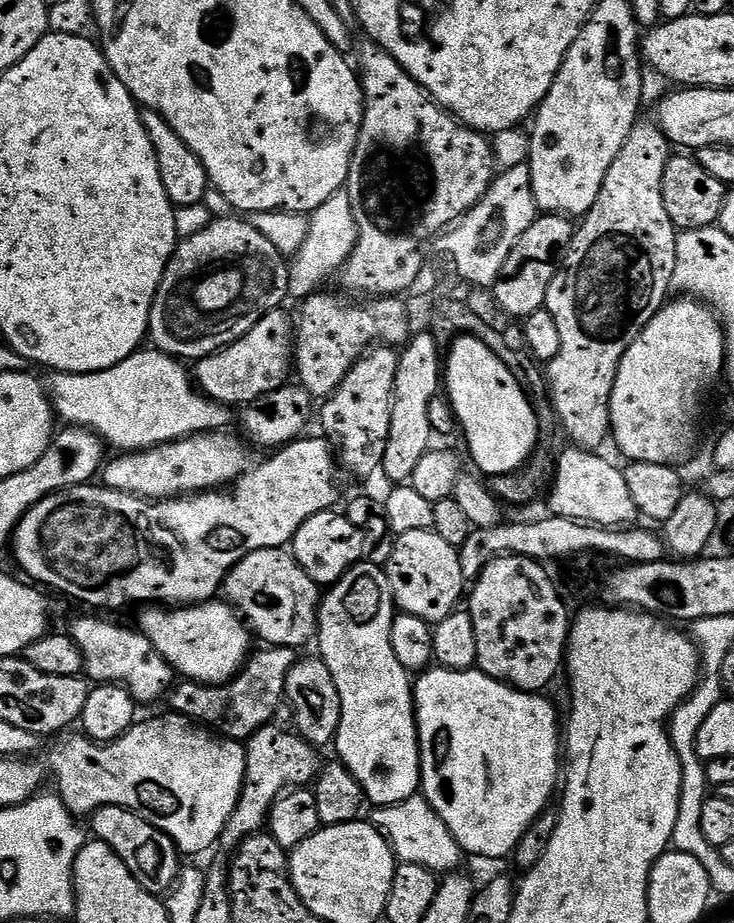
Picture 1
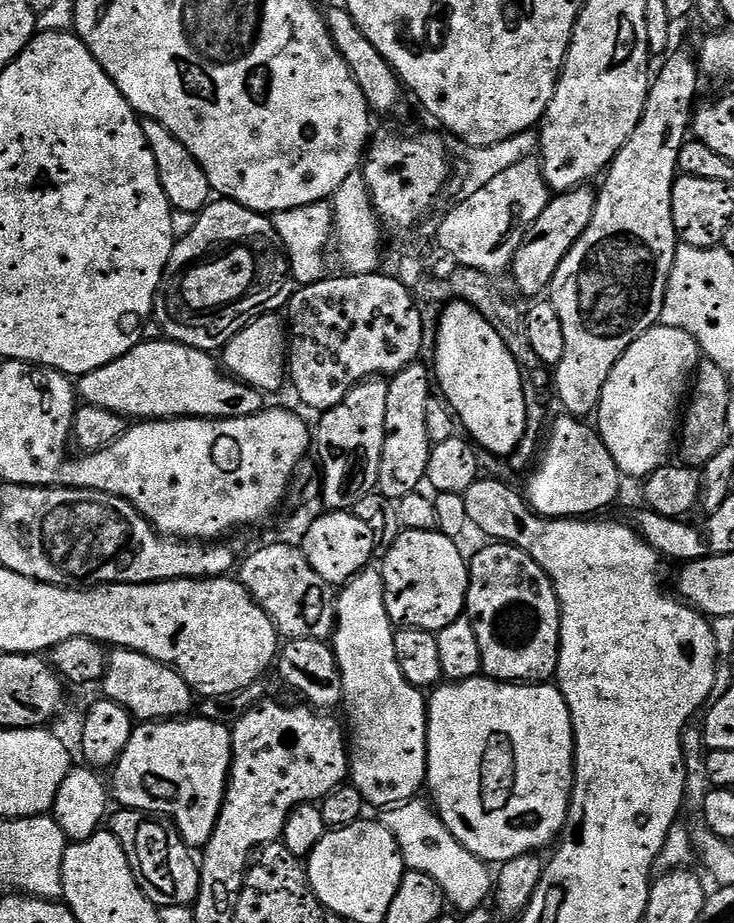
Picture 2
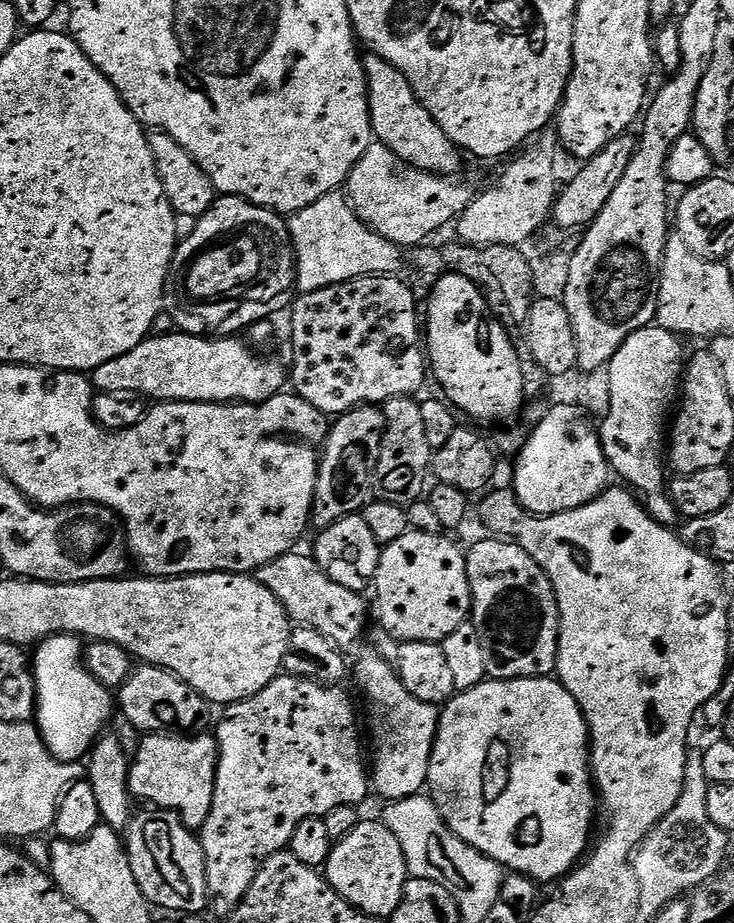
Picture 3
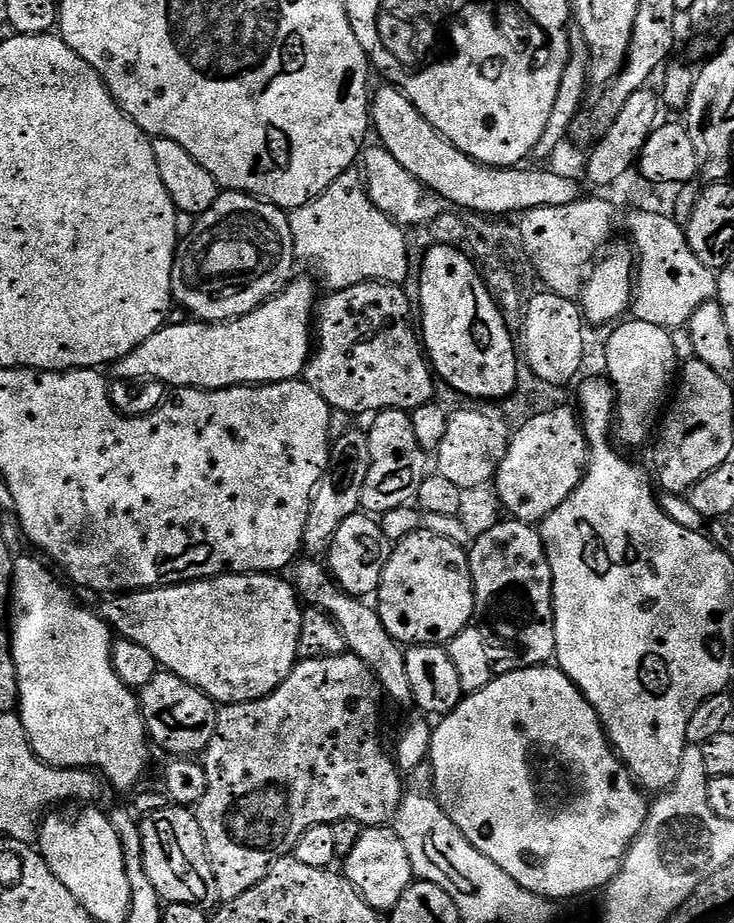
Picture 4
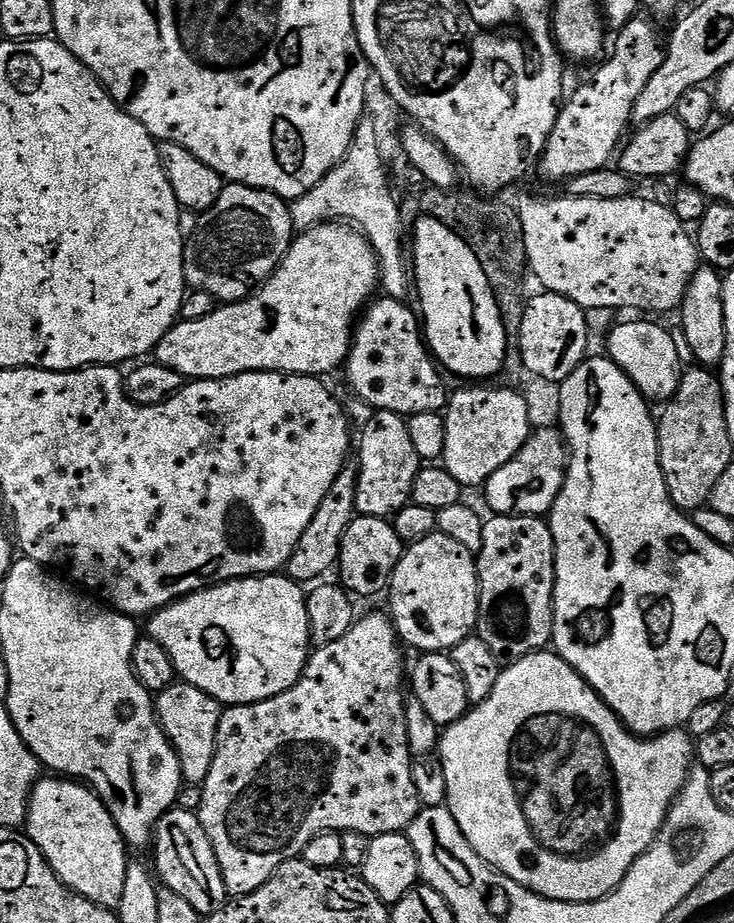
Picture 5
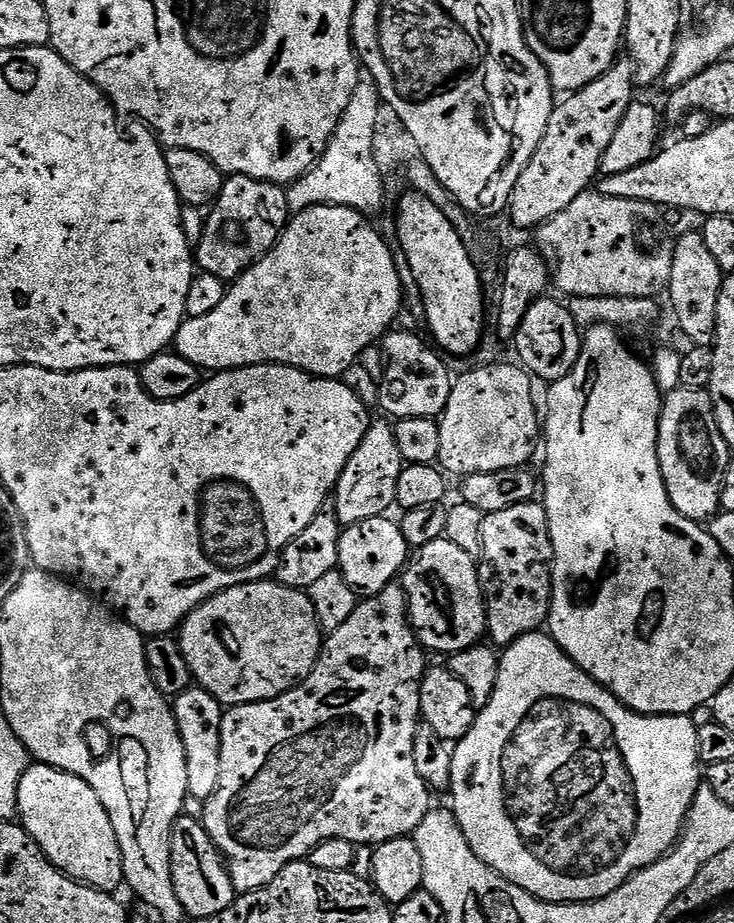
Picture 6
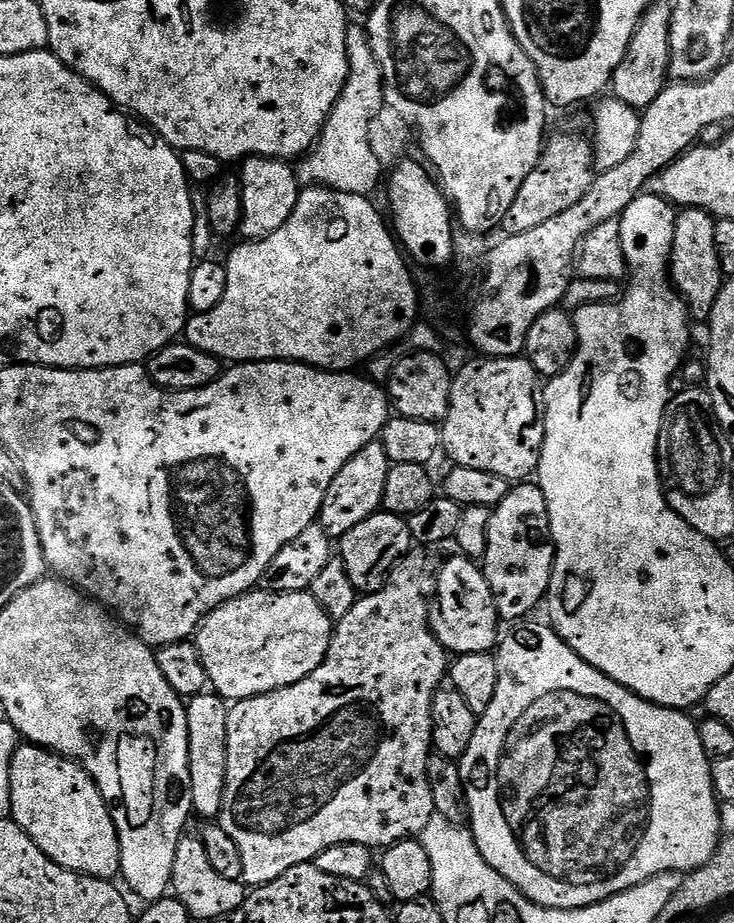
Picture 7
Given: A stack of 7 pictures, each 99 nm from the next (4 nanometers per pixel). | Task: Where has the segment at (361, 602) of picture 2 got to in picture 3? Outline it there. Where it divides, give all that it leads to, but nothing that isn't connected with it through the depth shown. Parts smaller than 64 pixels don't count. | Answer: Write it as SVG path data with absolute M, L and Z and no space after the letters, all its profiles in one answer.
M364 656L356 664L356 678L368 704L374 766L370 774L373 789L385 799L405 800L419 795L427 785L430 758L439 728L439 709L419 702L403 686L393 663L382 656Z

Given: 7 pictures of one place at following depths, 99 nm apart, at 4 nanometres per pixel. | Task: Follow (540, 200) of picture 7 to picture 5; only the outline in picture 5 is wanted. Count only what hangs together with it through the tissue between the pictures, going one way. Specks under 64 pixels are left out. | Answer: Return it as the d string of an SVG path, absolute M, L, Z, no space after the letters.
M637 14L632 17L630 22L626 22L619 28L615 33L616 45L613 46L612 53L610 53L611 48L607 53L608 61L589 80L587 77L581 83L579 90L571 93L557 111L554 130L538 161L540 172L546 179L561 180L561 182L573 180L578 174L590 174L590 170L609 167L611 160L608 159L611 156L613 159L617 155L626 134L624 127L629 127L632 121L634 102L638 102L638 94L642 94L646 82L650 82L650 78L654 78L654 70L658 70L664 61L665 41L656 37L656 32L652 29L651 24L653 21L651 19L643 20L642 17L643 15Z

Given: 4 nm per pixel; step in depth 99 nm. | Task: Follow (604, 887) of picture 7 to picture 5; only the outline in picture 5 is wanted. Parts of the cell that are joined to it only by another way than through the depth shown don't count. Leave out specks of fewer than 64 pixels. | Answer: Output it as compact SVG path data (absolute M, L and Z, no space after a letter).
M555 651L532 652L521 660L511 661L501 671L498 682L494 690L490 690L488 697L475 705L458 722L443 729L438 757L445 770L446 807L454 822L458 822L466 842L470 842L472 849L490 867L547 900L567 904L589 904L610 895L624 881L630 866L634 866L636 859L656 841L657 834L663 830L668 811L676 803L677 796L685 791L687 784L684 783L688 780L688 771L691 770L692 764L694 768L694 740L686 733L684 730L673 730L645 738L629 732L617 719L608 703L565 660L557 656Z

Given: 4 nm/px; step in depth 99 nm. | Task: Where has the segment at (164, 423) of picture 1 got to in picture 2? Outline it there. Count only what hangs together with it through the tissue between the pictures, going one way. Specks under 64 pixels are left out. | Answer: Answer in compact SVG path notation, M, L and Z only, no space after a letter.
M167 338L159 339L145 339L133 346L126 354L122 354L122 358L102 366L90 374L79 377L79 399L85 404L105 408L125 418L136 416L132 418L140 422L173 418L223 418L229 420L239 416L253 416L265 407L265 393L248 384L243 384L233 375L229 375L218 363L215 355Z

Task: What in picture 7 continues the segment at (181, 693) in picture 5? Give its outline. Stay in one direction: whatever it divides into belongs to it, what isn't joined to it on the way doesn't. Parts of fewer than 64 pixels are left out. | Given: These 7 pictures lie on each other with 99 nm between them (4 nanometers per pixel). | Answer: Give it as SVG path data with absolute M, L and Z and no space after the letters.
M205 690L193 696L186 704L188 749L190 750L190 798L192 811L198 817L219 817L224 787L226 786L226 722L229 705L221 696Z

